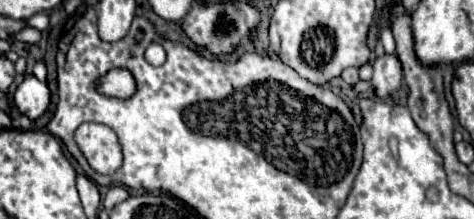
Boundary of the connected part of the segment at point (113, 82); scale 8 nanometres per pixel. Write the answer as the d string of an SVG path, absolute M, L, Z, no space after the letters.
M125 68L109 70L109 74L97 78L97 92L109 98L131 98L137 92L137 82Z

